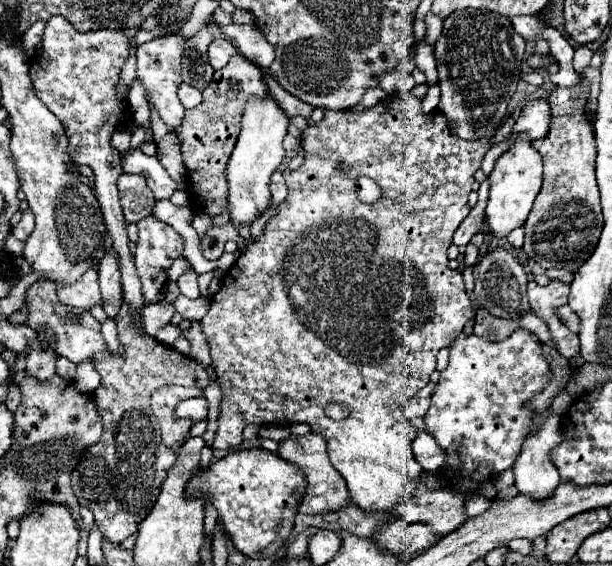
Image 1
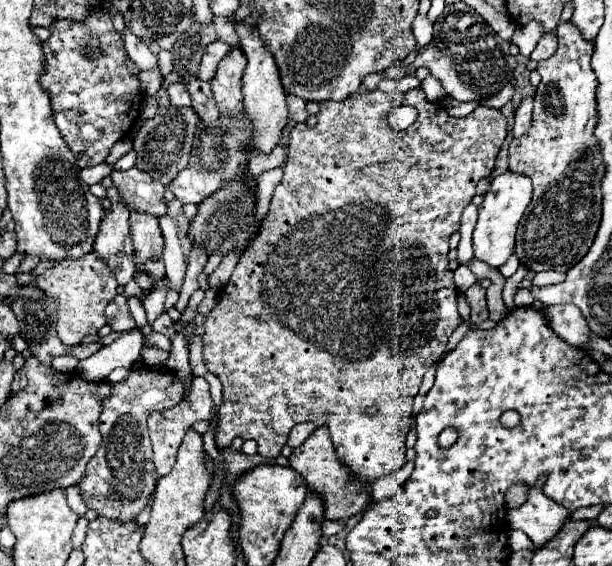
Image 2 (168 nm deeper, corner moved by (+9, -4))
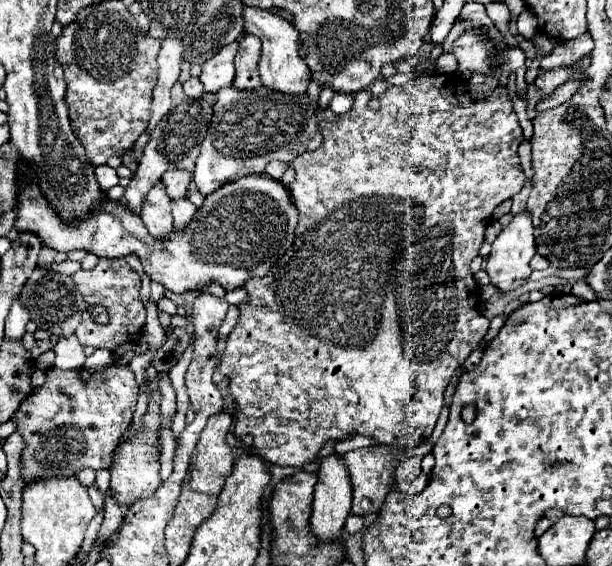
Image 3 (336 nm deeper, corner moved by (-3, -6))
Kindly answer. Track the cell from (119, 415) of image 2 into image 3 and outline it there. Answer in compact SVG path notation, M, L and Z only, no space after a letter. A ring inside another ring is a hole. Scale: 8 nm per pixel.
M160 394L152 396L152 402L148 406L148 412L144 416L144 430L130 442L124 442L118 446L118 450L112 456L112 492L116 500L124 506L140 500L150 498L156 492L156 486L160 486Z

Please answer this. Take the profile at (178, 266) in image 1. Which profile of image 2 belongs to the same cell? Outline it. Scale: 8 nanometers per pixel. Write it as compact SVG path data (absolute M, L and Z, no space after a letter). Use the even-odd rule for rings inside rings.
M160 286L160 288L154 288L152 294L148 294L144 298L144 308L146 308L146 314L148 314L148 322L154 322L158 318L158 314L164 310L164 300L166 300L166 294L170 292L168 286Z

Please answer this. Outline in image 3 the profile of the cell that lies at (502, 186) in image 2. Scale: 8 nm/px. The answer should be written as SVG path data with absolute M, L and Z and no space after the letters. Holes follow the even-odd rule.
M530 212L516 214L514 220L500 232L500 236L492 244L492 252L486 262L486 272L490 276L492 286L496 286L502 294L508 294L508 292L520 288L532 274L530 260L534 254L536 254L536 242L534 242L534 234L532 234Z

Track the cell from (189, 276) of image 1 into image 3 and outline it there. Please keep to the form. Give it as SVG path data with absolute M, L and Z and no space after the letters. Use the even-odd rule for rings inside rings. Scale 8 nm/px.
M178 198L172 202L172 216L174 216L174 228L182 230L182 226L188 226L192 216L196 214L196 206L188 198Z

